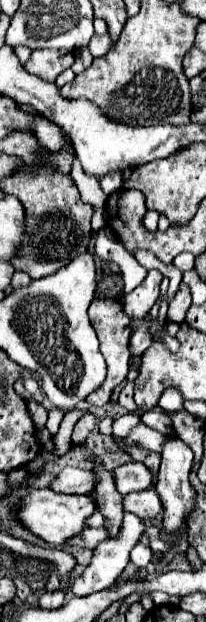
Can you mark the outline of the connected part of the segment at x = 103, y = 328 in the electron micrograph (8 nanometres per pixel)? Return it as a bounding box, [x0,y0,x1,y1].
[86,299,132,407]

